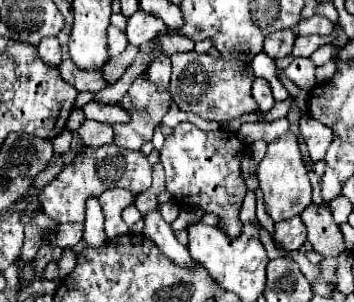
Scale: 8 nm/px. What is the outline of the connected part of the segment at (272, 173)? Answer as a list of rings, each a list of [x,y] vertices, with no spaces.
[[[288,130],[286,134],[282,134],[280,138],[276,138],[268,144],[268,152],[258,166],[258,182],[264,192],[264,202],[266,202],[268,214],[274,222],[282,222],[292,216],[298,216],[312,202],[308,170],[300,158],[298,140],[296,140],[294,132]]]

